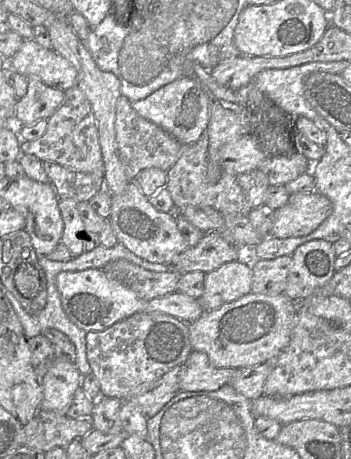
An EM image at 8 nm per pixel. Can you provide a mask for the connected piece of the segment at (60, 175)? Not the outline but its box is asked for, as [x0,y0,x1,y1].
[42,161,105,202]

